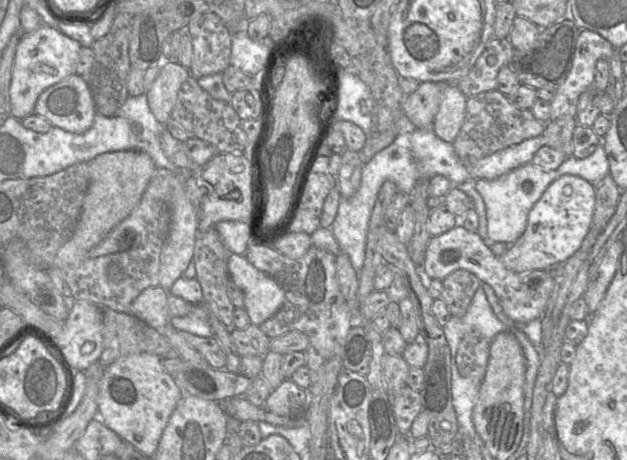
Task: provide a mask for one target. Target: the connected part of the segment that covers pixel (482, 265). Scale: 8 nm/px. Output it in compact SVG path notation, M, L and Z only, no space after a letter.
M455 226L447 232L432 236L420 267L426 279L441 281L456 270L464 269L473 273L480 281L493 288L504 314L515 324L540 319L553 290L553 278L549 270L532 270L524 273L509 270L478 233L470 232L464 226Z

